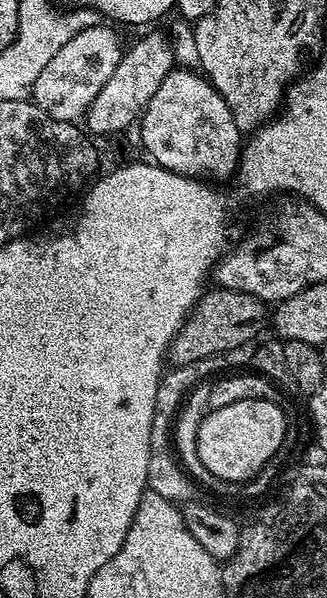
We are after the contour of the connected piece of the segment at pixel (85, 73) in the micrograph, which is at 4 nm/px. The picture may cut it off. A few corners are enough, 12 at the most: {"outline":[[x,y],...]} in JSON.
{"outline":[[84,27],[38,73],[30,95],[79,120],[122,54],[112,27]]}

